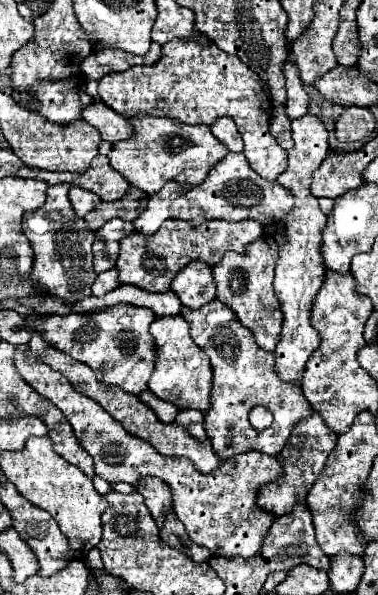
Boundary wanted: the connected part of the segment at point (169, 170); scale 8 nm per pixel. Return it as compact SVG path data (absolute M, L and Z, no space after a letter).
M147 115L139 117L139 119L131 119L131 125L135 127L135 135L127 141L119 141L113 145L113 151L109 155L111 159L111 167L117 169L119 173L125 175L125 179L129 179L129 183L149 195L157 193L167 181L175 179L183 185L197 185L203 183L203 179L207 177L207 173L211 171L211 167L215 167L223 155L229 153L229 149L219 143L219 139L215 139L215 135L211 133L209 127L191 127L185 123L179 123L175 119L167 119L167 117L151 117L147 119Z

